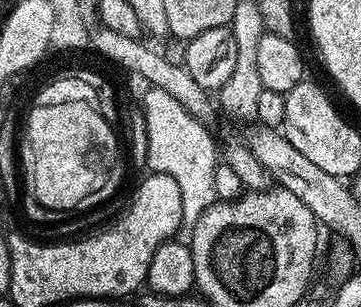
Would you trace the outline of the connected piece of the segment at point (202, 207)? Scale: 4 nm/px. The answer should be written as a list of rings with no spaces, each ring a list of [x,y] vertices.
[[[149,88],[141,98],[141,110],[145,113],[145,162],[155,174],[171,176],[179,184],[179,196],[183,196],[182,223],[194,224],[218,201],[215,192],[215,170],[219,163],[219,142],[213,139],[208,125],[187,112],[170,93]]]

